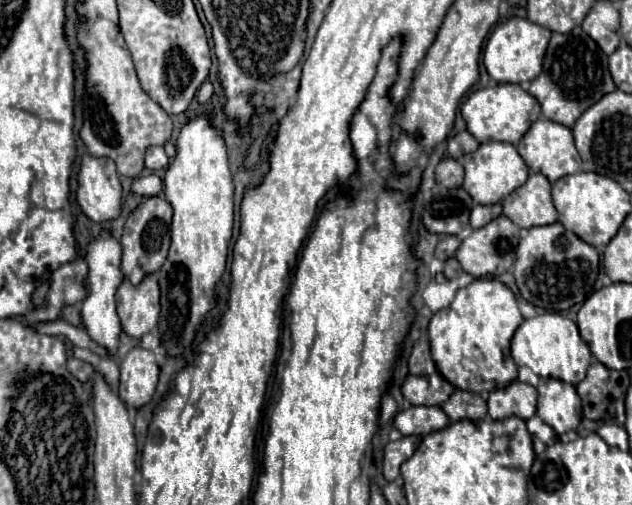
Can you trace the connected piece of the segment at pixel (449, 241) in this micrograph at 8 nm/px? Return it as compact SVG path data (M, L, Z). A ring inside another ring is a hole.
M441 235L439 237L439 243L437 243L437 249L435 249L435 257L439 257L439 259L449 259L449 257L453 257L455 255L455 251L457 251L457 247L459 247L459 239L455 237L455 235Z

